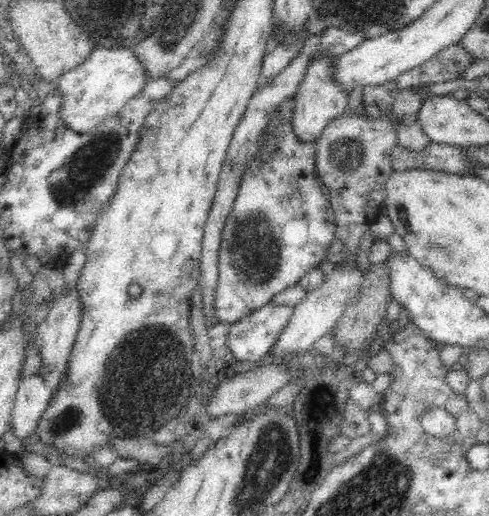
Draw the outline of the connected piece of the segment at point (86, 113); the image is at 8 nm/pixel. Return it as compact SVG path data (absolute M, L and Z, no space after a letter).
M98 47L78 67L54 80L55 93L61 101L57 115L65 127L76 134L97 131L105 119L119 112L129 99L143 89L150 80L146 78L144 68L133 50Z

